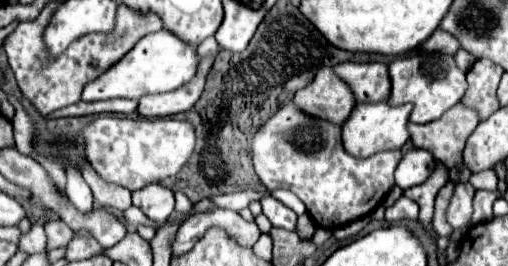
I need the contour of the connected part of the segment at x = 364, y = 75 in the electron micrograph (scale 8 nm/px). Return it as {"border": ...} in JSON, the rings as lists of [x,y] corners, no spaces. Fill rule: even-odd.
{"border":[[[343,62],[333,66],[341,80],[353,88],[357,102],[381,102],[389,98],[391,78],[387,66],[381,62]]]}

